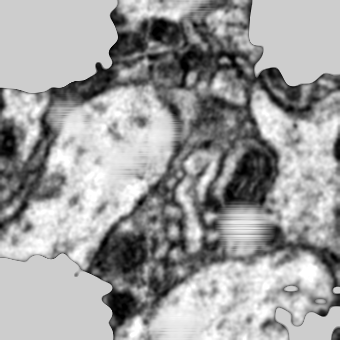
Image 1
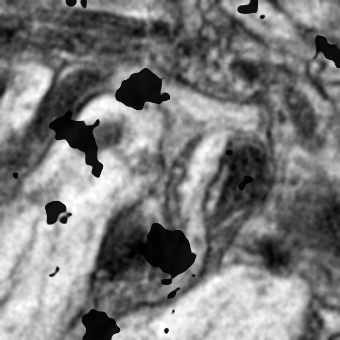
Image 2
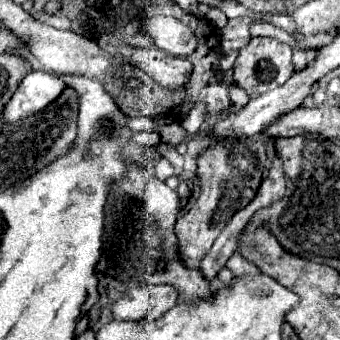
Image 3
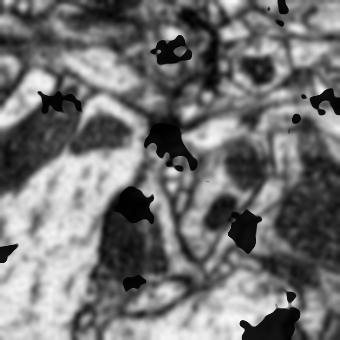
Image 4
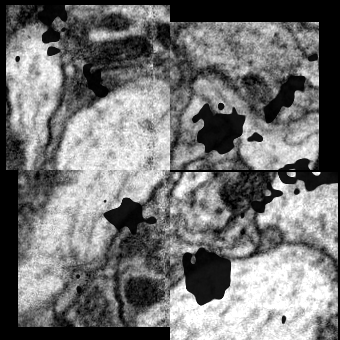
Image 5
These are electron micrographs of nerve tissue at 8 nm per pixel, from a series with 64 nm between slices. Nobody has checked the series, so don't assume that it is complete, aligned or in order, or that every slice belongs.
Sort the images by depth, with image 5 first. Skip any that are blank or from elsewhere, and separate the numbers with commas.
5, 1, 2, 4, 3

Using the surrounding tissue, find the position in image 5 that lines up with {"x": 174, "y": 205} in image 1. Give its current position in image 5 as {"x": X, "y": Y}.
{"x": 171, "y": 206}

